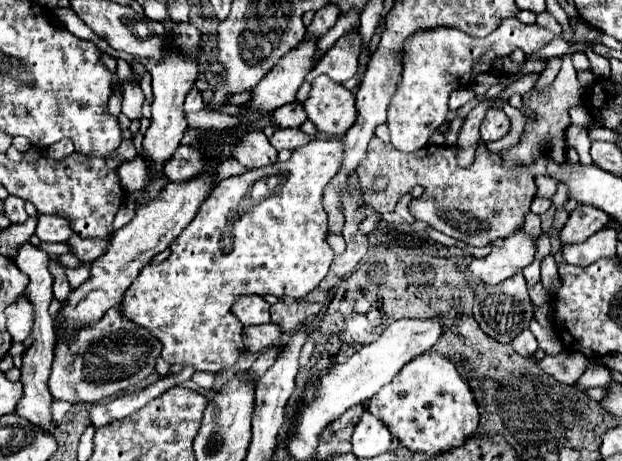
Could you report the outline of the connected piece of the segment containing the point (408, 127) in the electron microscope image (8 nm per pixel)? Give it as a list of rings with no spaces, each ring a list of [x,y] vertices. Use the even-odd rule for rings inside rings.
[[[518,18],[504,20],[496,32],[482,40],[474,40],[472,36],[466,36],[464,32],[458,32],[454,28],[434,28],[416,32],[404,44],[402,80],[388,108],[386,124],[390,128],[392,146],[402,152],[416,152],[424,148],[434,130],[446,120],[450,92],[458,90],[460,86],[472,84],[478,76],[478,68],[482,62],[486,66],[492,66],[494,60],[510,56],[516,48],[530,56],[554,38],[556,36],[550,30],[540,28],[538,24],[522,24]]]

